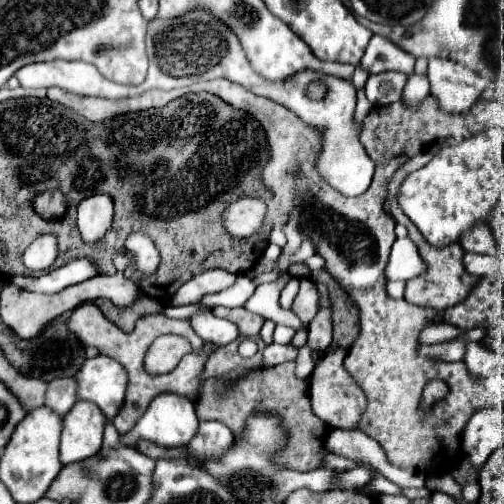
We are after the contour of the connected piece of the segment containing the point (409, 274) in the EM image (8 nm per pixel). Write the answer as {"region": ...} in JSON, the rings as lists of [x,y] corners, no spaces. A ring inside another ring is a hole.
{"region":[[[407,237],[397,239],[393,243],[391,257],[389,257],[389,263],[387,263],[387,269],[385,269],[387,279],[389,281],[395,281],[395,279],[407,281],[407,279],[423,275],[425,271],[427,271],[427,263],[419,255],[417,245]]]}

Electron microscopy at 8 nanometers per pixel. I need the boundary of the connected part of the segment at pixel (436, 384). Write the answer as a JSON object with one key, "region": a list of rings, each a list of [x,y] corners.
{"region":[[[431,381],[427,387],[425,387],[425,391],[423,391],[423,409],[427,409],[427,407],[431,407],[435,401],[439,401],[439,399],[443,399],[445,395],[447,395],[447,385],[443,383],[443,381]]]}

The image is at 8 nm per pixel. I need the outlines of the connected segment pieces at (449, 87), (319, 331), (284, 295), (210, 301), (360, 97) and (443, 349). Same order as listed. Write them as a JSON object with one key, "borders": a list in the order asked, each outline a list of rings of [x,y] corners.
{"borders":[[[[429,57],[427,77],[431,81],[431,95],[439,99],[441,109],[447,113],[465,113],[489,87],[489,79],[443,57]]],[[[319,285],[315,287],[319,291],[319,311],[315,319],[309,323],[307,345],[313,347],[315,351],[325,351],[331,343],[331,315],[329,315],[329,305],[327,305],[327,293],[323,293]]],[[[291,278],[280,294],[279,303],[282,308],[290,309],[292,303],[299,291],[300,281],[297,278]]],[[[237,275],[237,281],[225,289],[225,291],[217,291],[217,293],[207,293],[203,295],[197,303],[207,307],[207,309],[213,309],[213,307],[241,307],[255,291],[255,285],[253,281],[247,277],[247,275]]],[[[359,89],[359,93],[357,93],[357,111],[355,111],[355,119],[359,123],[363,123],[363,117],[367,115],[367,109],[369,109],[369,101],[367,101],[363,89]]],[[[451,341],[451,343],[441,343],[441,345],[421,345],[419,353],[441,359],[441,361],[463,361],[465,357],[465,341]]]]}

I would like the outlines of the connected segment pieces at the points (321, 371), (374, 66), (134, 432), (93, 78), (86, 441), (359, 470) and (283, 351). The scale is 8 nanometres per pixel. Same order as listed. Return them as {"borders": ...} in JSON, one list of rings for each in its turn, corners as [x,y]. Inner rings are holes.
{"borders":[[[[343,349],[331,351],[329,361],[321,361],[315,367],[315,373],[311,375],[311,405],[313,413],[333,429],[355,429],[359,425],[363,409],[367,407],[367,397],[363,395],[363,389],[355,383],[355,379],[343,369],[343,357]]],[[[373,35],[367,51],[361,59],[363,69],[369,73],[381,73],[381,71],[401,71],[411,75],[415,57],[407,51],[403,51],[399,45],[395,45],[391,39],[383,35]]],[[[163,393],[151,401],[149,409],[139,419],[135,429],[131,429],[129,433],[123,433],[121,439],[125,445],[135,445],[135,437],[143,437],[143,439],[155,441],[157,445],[163,445],[163,447],[185,447],[191,441],[191,437],[197,433],[197,425],[199,425],[199,421],[193,411],[191,399],[175,395],[175,393]]],[[[37,61],[21,67],[15,77],[23,87],[61,87],[65,91],[71,91],[75,95],[83,97],[105,97],[105,99],[121,99],[121,97],[135,97],[141,95],[141,87],[123,87],[119,83],[107,81],[93,65],[89,63],[79,63],[79,61]]],[[[79,401],[75,409],[63,417],[61,463],[69,465],[97,455],[107,423],[109,419],[95,403]]],[[[358,466],[355,469],[347,471],[341,475],[341,481],[343,483],[349,483],[349,485],[365,485],[372,477],[372,471],[364,466]]],[[[267,345],[263,351],[263,365],[261,369],[271,369],[277,367],[285,361],[293,361],[297,357],[297,349],[293,345]]]]}

